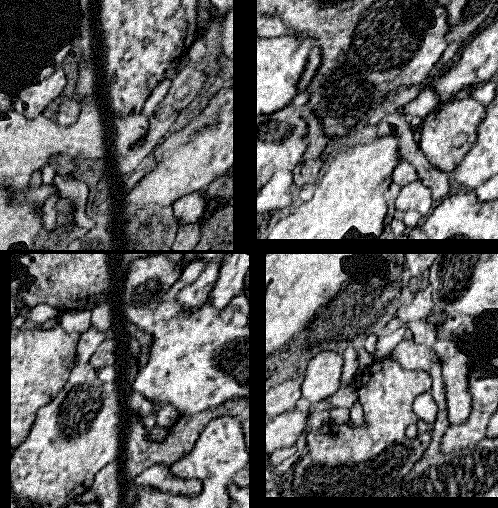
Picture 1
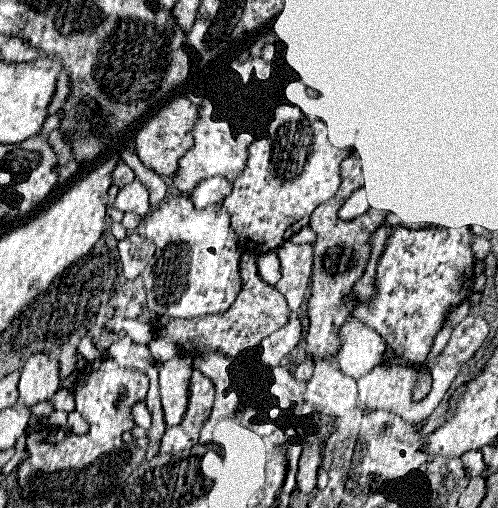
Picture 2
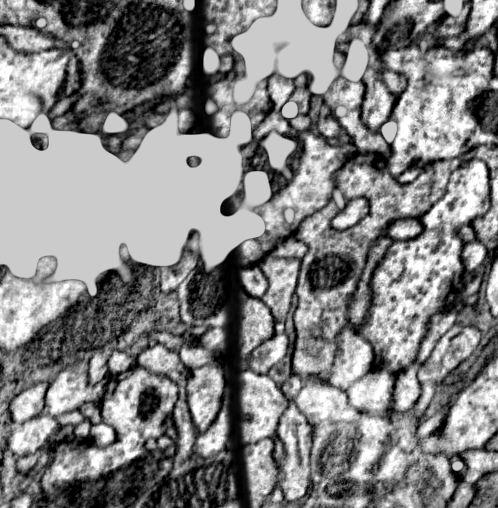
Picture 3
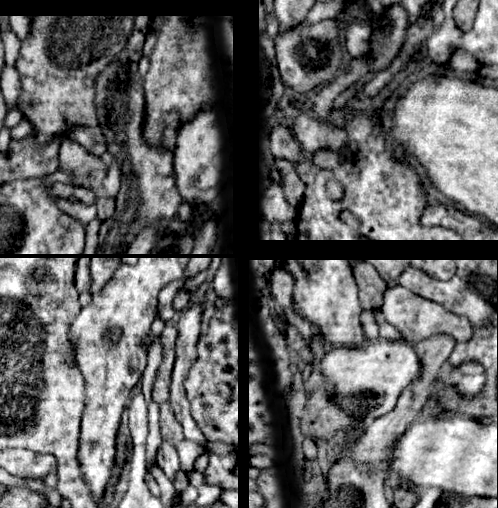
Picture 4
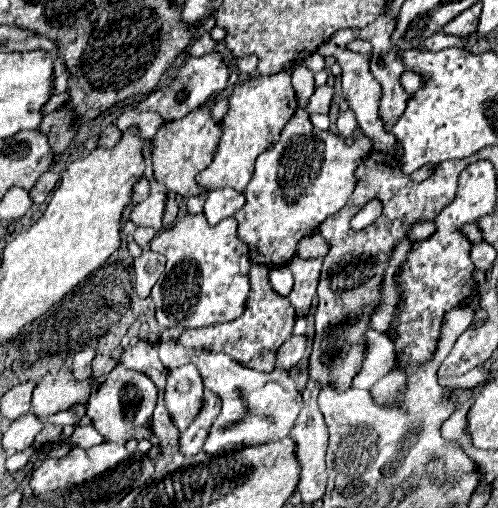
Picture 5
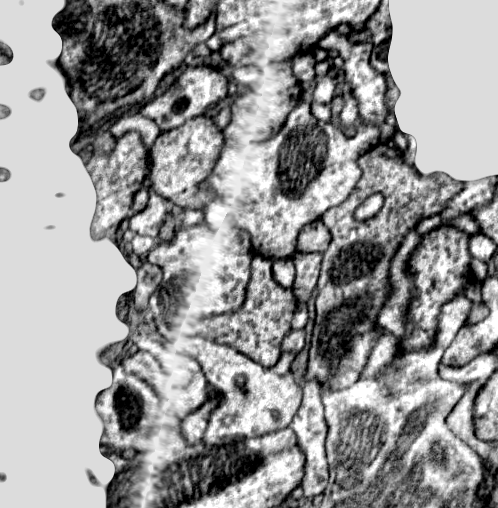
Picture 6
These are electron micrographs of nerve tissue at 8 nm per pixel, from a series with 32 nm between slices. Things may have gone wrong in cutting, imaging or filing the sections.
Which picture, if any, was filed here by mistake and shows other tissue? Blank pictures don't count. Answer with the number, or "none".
4

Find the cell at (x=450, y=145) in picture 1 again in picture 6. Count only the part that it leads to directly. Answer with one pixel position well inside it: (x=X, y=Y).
(x=181, y=159)

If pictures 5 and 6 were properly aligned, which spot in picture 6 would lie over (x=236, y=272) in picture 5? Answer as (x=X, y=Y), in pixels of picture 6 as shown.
(x=237, y=263)

